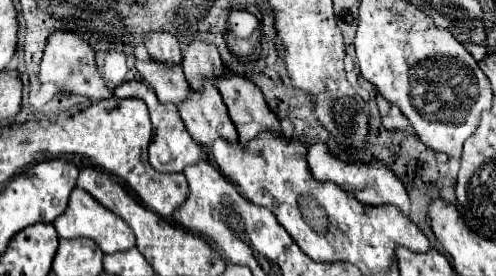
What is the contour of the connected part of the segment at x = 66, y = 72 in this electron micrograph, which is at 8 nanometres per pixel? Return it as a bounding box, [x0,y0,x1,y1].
[41,32,113,100]

